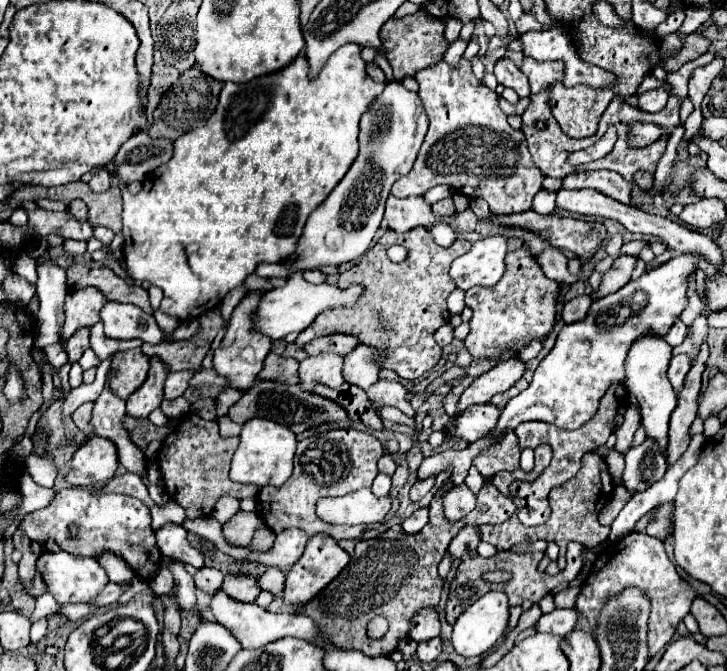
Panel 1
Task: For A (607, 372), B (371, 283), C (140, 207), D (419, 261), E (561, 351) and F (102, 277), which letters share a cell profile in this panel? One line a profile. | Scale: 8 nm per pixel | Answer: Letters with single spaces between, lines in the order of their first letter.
A E
B D
C
F

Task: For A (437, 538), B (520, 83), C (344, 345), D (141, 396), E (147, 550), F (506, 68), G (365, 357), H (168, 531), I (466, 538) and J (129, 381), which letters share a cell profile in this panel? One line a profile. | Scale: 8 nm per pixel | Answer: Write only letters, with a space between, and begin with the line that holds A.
A
B F
C
D
E
G
H
I
J

